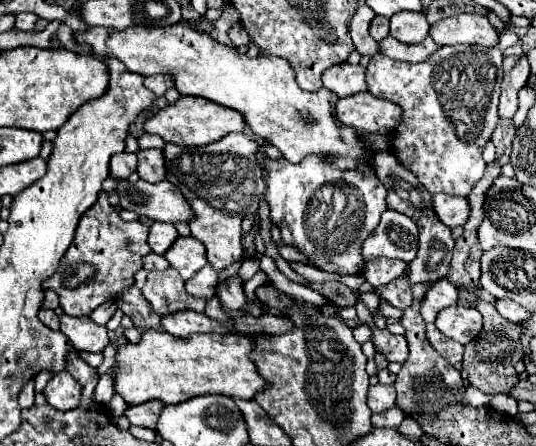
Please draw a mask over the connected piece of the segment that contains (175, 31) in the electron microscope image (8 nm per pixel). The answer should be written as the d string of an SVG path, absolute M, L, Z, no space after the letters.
M175 23L173 27L153 27L153 29L131 27L125 31L91 27L85 33L77 35L77 41L91 45L93 53L97 53L97 55L117 57L133 73L139 73L145 77L161 75L161 73L173 75L175 87L181 95L205 97L205 99L211 99L211 101L221 103L225 107L237 109L239 113L245 115L245 121L251 125L251 129L257 135L261 135L263 139L269 139L283 153L283 157L291 163L301 163L309 155L321 155L321 157L329 159L333 165L337 165L339 169L349 169L349 171L357 171L361 165L373 165L375 149L371 147L371 143L367 139L363 139L359 135L359 131L337 121L335 107L337 107L339 97L329 93L329 89L325 89L325 87L321 87L319 91L313 91L313 93L303 91L297 85L293 67L289 65L289 61L285 61L281 57L253 57L253 59L249 59L247 55L239 55L237 49L231 49L231 47L217 43L211 35L197 31L193 25L185 25L185 23Z

